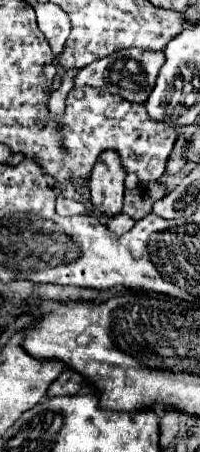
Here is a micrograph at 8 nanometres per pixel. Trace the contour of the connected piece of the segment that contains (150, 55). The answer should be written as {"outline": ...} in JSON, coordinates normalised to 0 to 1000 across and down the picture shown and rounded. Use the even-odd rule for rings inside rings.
{"outline":[[[635,108],[635,113],[575,113],[545,126],[485,131],[475,139],[445,139],[435,148],[385,153],[385,166],[365,170],[375,192],[475,192],[475,197],[535,197],[555,206],[605,210],[635,223],[665,228],[725,228],[745,206],[775,192],[775,175],[795,166],[795,153],[815,148],[825,126],[815,113],[695,113],[695,108]],[[585,144],[585,148],[575,148]],[[615,148],[615,153],[595,153]]]}

